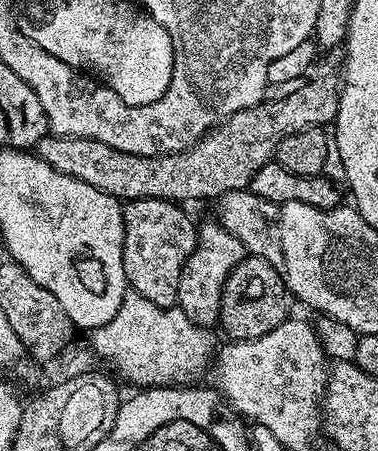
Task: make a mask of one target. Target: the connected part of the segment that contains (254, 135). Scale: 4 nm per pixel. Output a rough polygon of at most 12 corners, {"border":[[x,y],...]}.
{"border":[[309,78],[173,155],[53,135],[34,151],[121,201],[215,201],[278,145],[335,124],[340,83]]}

